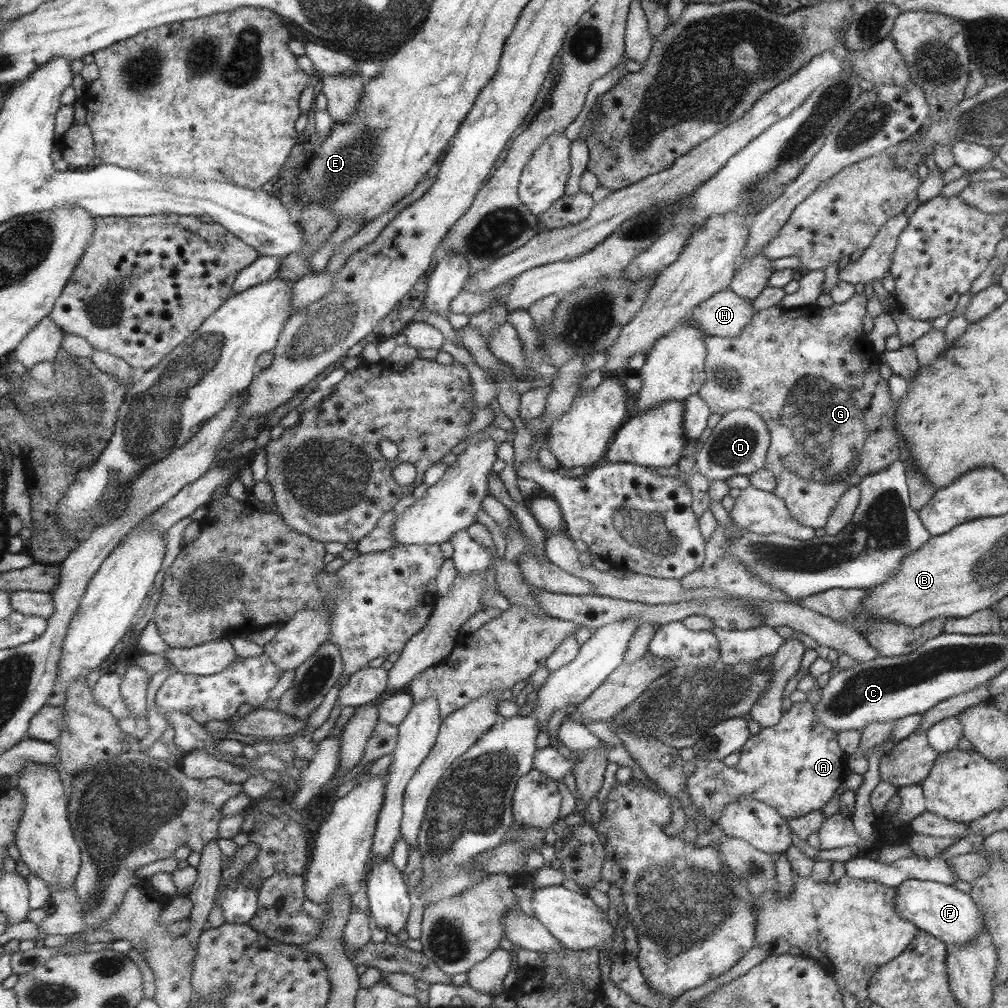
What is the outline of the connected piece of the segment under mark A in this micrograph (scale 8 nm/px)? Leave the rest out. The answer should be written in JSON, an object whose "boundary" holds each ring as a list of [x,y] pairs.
{"boundary":[[[804,700],[791,703],[790,708],[782,713],[775,726],[763,728],[745,742],[740,750],[739,760],[732,767],[726,767],[721,760],[704,762],[693,758],[695,771],[686,778],[685,790],[690,805],[707,820],[715,822],[722,813],[725,805],[736,798],[755,798],[759,802],[767,803],[780,813],[781,818],[799,818],[807,816],[811,810],[825,810],[833,798],[837,798],[837,790],[845,786],[845,778],[849,778],[849,754],[841,750],[841,734],[836,730],[824,727],[813,714],[812,705]]]}

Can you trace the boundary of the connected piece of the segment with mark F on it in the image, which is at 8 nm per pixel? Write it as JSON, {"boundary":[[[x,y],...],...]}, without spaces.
{"boundary":[[[907,879],[894,889],[896,913],[914,923],[917,930],[924,930],[940,939],[945,946],[953,943],[953,946],[962,947],[964,942],[972,941],[973,937],[986,930],[979,905],[972,901],[971,895],[958,891],[952,884]]]}

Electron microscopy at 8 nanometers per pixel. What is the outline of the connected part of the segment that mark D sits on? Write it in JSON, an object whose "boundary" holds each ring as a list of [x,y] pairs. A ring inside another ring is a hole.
{"boundary":[[[737,408],[724,414],[712,428],[712,434],[701,443],[694,459],[694,472],[707,481],[723,480],[731,476],[749,476],[751,472],[764,468],[764,458],[770,443],[769,433],[758,414]]]}

